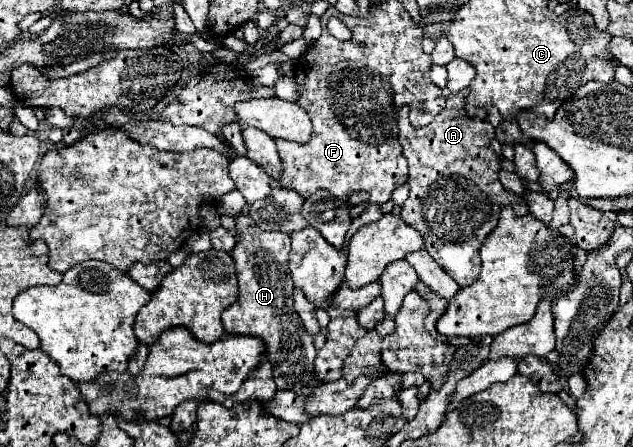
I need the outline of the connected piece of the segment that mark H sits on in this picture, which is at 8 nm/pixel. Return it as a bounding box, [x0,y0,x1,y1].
[223,213,317,391]

